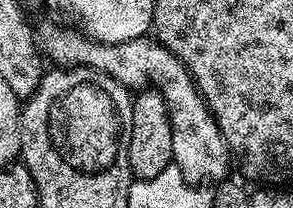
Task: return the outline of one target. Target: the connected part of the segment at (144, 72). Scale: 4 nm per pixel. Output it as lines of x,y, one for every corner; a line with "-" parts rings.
52,26
45,32
44,42
42,38
43,49
46,54
48,49
48,54
56,61
53,63
57,67
89,66
106,71
114,76
114,80
129,88
159,90
168,105
173,163
179,167
183,178
192,185
201,185
223,181
229,175
227,172
232,156
229,144
215,116
208,109
208,103
200,95
192,74
184,67
178,55
168,50
159,40
148,36
111,46
105,42
95,42
79,29
71,29
63,30
60,26

